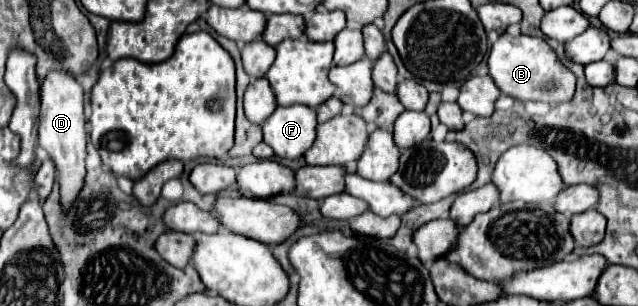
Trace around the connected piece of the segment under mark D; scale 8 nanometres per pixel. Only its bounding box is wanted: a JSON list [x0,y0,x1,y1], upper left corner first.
[38,71,88,213]

